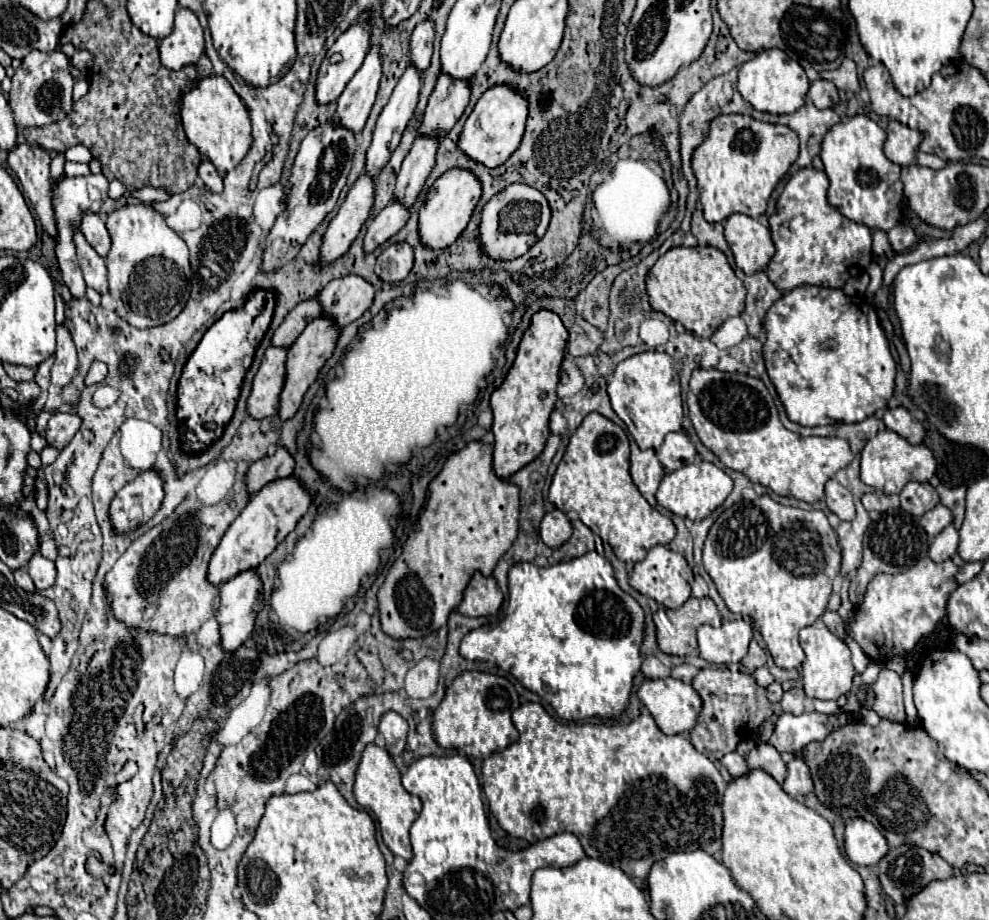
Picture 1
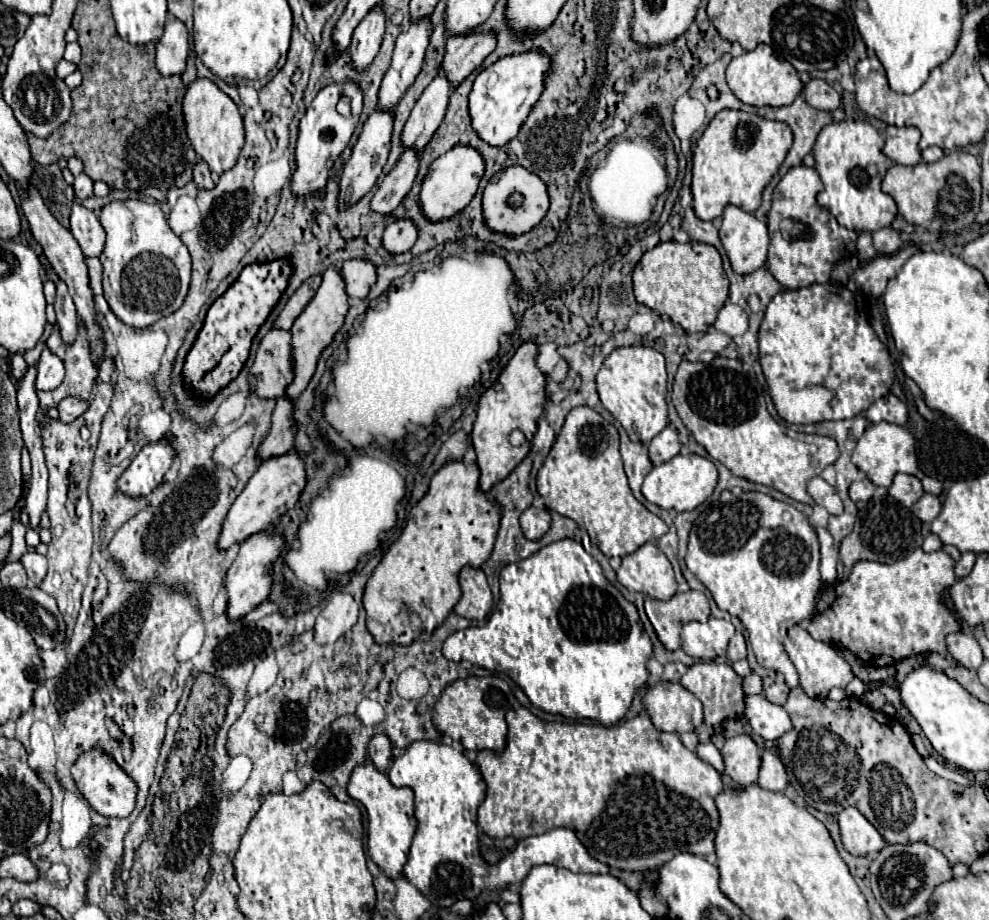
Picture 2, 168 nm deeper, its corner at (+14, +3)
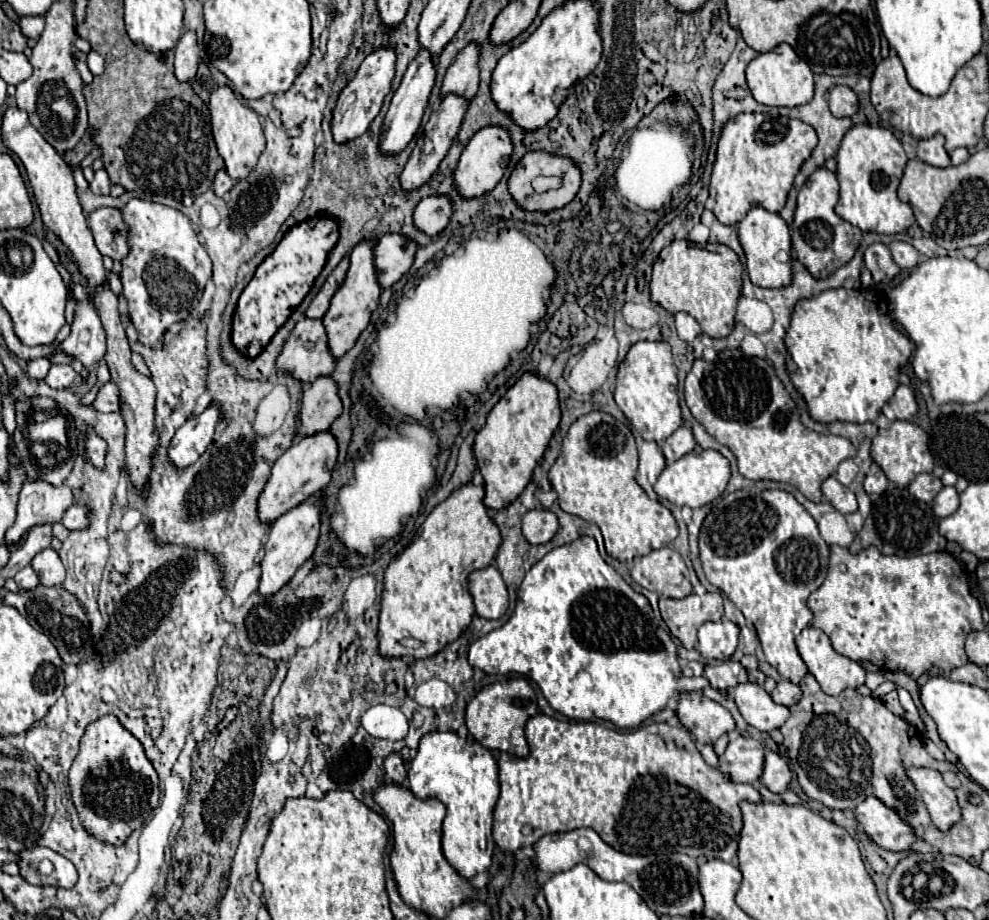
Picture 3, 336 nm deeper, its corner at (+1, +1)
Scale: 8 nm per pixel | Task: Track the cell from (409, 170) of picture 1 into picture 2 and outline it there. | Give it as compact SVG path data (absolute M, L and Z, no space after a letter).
M438 75L422 93L422 97L416 101L416 107L412 109L404 131L402 131L402 149L408 149L408 145L416 145L416 149L422 149L432 139L434 131L444 119L446 107L450 97L450 85L444 75Z

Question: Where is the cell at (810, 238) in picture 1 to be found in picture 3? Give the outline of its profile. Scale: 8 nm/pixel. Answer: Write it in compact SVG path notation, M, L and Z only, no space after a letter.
M819 167L799 191L795 219L791 227L793 249L797 251L797 259L815 277L829 277L835 269L847 263L861 241L861 231L835 213L837 197L839 197L837 175L825 167Z

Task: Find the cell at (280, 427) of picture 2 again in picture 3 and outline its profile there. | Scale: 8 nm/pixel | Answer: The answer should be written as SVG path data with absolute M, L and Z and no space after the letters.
M319 377L303 391L301 427L299 435L313 435L327 431L343 411L343 403L337 395L337 383L333 377Z

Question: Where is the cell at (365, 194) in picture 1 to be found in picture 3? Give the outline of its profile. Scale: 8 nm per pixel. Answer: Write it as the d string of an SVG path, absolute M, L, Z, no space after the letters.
M421 49L417 53L417 57L409 63L399 89L393 93L393 101L391 101L389 113L387 113L385 123L383 123L383 133L381 133L381 151L385 155L395 155L395 153L403 151L405 145L417 133L421 117L423 117L423 111L427 107L429 93L431 93L433 83L435 83L435 75L437 75L437 61L433 61L433 57L431 57L429 51Z

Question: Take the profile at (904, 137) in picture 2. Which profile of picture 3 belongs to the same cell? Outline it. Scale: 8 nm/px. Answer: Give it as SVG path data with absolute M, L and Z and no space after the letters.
M935 135L931 139L919 141L917 157L933 167L949 167L951 165L949 153L945 151L945 137L943 135Z

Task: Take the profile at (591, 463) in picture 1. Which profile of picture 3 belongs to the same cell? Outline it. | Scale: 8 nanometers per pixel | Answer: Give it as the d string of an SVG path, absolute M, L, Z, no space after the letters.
M591 411L569 427L563 451L549 471L549 481L559 495L559 507L565 513L597 523L607 553L623 563L669 545L679 533L671 511L641 491L635 473L637 449L631 429L625 423L621 427L621 421L603 411Z

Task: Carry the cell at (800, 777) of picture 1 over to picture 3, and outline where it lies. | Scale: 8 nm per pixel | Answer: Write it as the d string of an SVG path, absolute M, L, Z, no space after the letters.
M767 751L765 753L765 769L763 769L759 781L773 793L787 791L789 781L791 781L791 771L789 771L787 761L781 755Z

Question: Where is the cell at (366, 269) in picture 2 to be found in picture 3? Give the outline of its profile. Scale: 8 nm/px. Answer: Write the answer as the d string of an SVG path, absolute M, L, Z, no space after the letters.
M383 235L375 247L375 265L381 287L395 285L413 265L417 243L405 235Z

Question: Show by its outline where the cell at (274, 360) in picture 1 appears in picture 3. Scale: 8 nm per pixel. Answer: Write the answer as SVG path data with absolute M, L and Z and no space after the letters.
M301 319L277 357L277 369L291 373L303 383L311 383L321 375L331 375L335 367L337 363L329 351L321 319Z

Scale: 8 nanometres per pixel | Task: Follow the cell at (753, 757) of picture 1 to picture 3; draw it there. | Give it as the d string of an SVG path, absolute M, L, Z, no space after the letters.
M735 737L719 757L719 771L735 783L757 783L763 771L765 747L757 739Z

